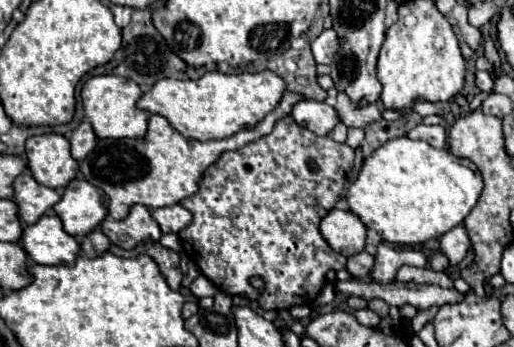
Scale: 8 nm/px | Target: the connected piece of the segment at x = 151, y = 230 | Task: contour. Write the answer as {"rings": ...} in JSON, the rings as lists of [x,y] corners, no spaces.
{"rings":[[[133,204],[127,218],[123,220],[105,218],[99,224],[99,230],[111,240],[111,244],[125,248],[125,250],[131,250],[135,244],[143,240],[161,238],[161,230],[157,222],[151,218],[151,212],[141,204]]]}

